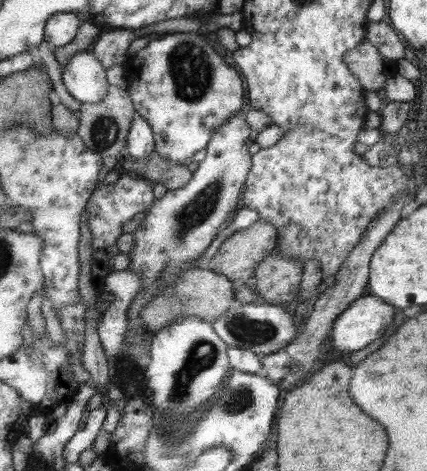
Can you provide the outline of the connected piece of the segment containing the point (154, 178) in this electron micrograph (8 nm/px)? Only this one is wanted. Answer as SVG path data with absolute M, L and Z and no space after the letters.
M125 148L117 157L118 168L136 178L145 179L152 185L164 185L167 190L179 189L188 184L191 173L187 167L183 167L183 163L165 160L155 151L148 158L139 164L128 155Z

